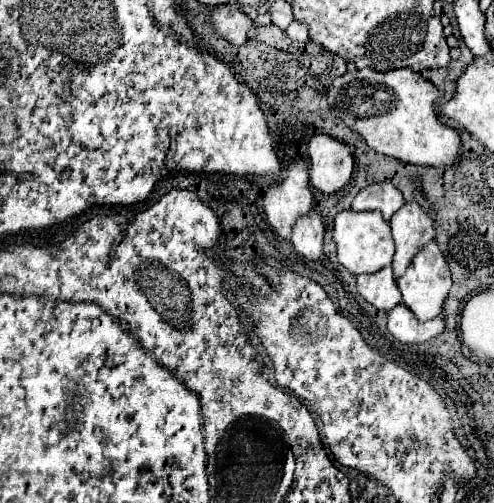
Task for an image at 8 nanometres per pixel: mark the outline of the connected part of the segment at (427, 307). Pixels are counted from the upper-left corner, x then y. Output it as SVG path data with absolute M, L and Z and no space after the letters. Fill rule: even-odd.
M429 242L425 244L411 260L409 268L405 270L405 274L397 280L399 290L403 294L403 304L409 306L409 310L423 322L427 318L435 318L437 314L441 314L443 308L443 300L451 288L451 274L449 274L449 266L445 262L445 256L441 254L437 242Z

